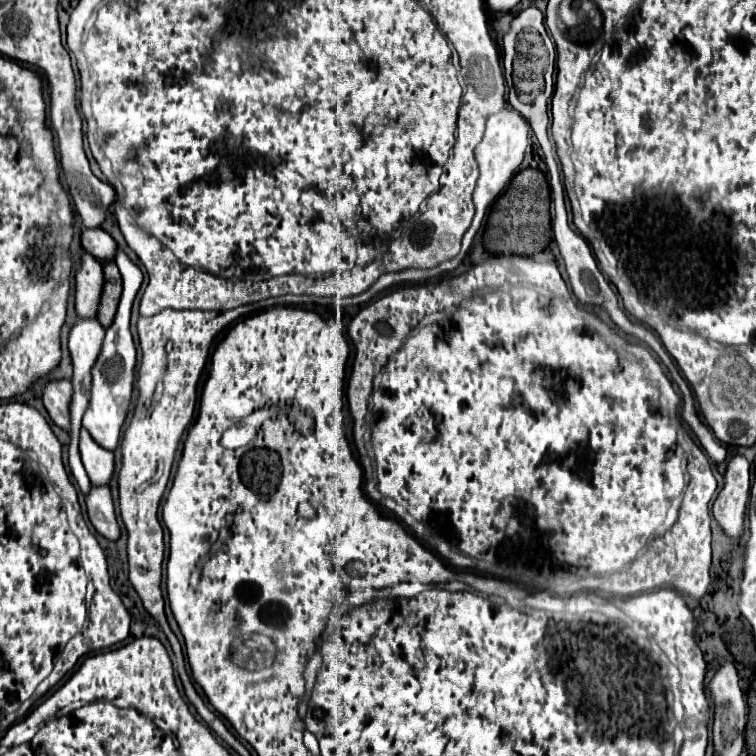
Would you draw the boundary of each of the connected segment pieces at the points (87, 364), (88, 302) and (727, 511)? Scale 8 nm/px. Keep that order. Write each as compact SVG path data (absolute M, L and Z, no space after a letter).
M76 320L76 324L72 326L70 330L70 342L68 342L68 348L70 348L70 356L72 356L72 366L74 366L74 378L72 378L72 386L74 386L74 398L72 398L72 430L70 430L70 456L68 456L68 462L70 462L70 470L82 490L84 496L88 496L92 484L86 476L86 470L82 466L82 460L80 460L80 452L78 452L78 438L80 438L80 428L82 428L82 416L90 404L90 382L92 382L92 366L96 364L96 358L102 350L102 342L104 342L104 328L100 326L98 320Z
M88 252L82 254L82 268L76 272L76 312L80 318L96 318L98 306L100 306L100 294L104 288L104 272L102 266L88 256Z
M734 456L728 462L724 474L724 488L712 504L712 514L730 538L740 538L744 534L746 504L750 500L750 464L744 456Z

